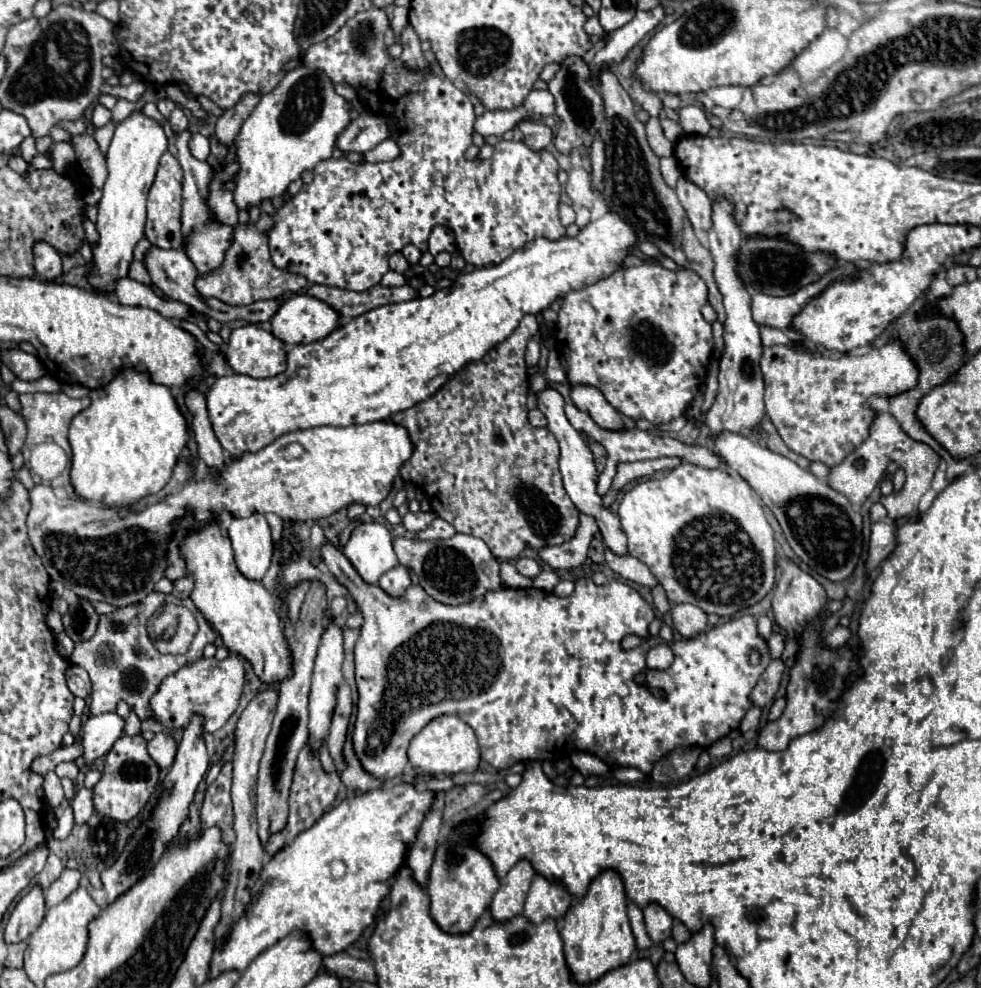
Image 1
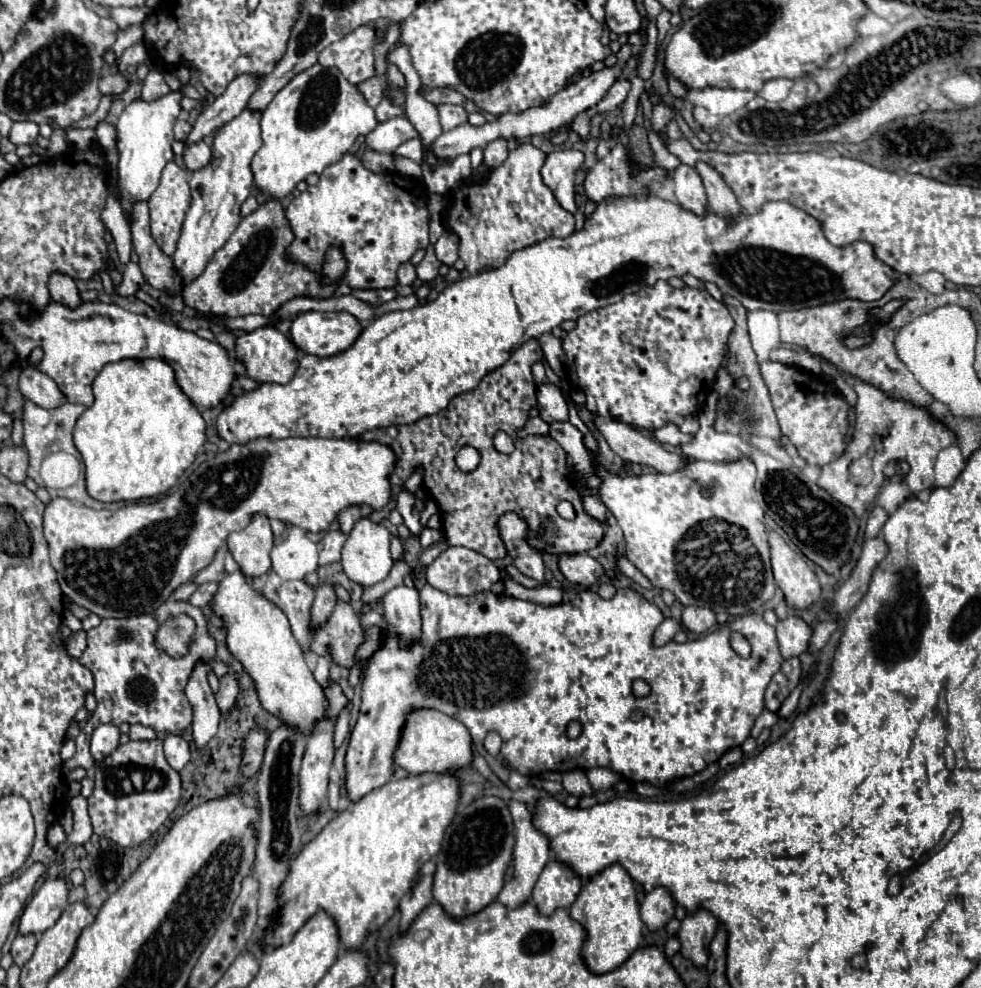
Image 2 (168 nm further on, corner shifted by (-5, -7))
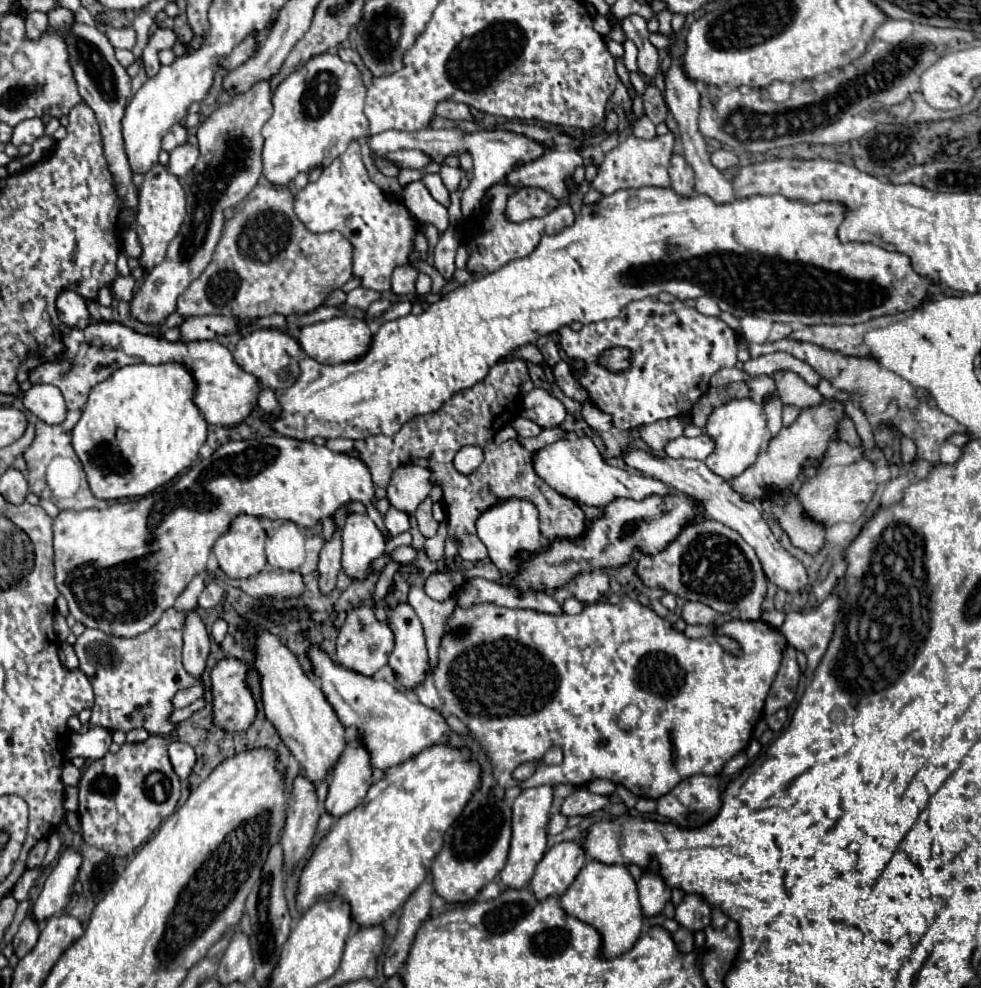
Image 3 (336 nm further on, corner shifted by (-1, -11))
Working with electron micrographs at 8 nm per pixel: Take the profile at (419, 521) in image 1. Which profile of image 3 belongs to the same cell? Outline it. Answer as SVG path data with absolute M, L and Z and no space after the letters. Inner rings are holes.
M405 461L393 471L393 477L387 485L387 499L393 507L413 513L417 505L429 495L431 487L431 471Z

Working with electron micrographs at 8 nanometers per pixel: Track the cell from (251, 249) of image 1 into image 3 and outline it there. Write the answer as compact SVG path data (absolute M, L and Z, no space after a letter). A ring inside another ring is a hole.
M261 181L245 201L235 205L233 219L225 221L221 241L215 247L207 269L197 277L177 301L177 313L189 315L233 315L267 317L281 313L285 317L307 313L325 303L331 291L341 289L353 277L353 245L337 231L311 233L293 211L293 195L287 187L275 187Z

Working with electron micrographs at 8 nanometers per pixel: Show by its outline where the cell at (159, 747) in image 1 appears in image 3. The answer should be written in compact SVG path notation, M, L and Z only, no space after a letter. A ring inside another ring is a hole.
M171 741L169 759L171 759L171 765L173 765L175 773L179 775L179 779L187 779L195 765L195 751L191 745L187 745L183 741Z

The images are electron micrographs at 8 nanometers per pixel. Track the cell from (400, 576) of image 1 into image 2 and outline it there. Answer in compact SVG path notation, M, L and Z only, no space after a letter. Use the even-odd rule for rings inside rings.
M399 585L393 587L381 599L385 621L397 639L407 645L421 635L421 617L419 617L419 593L415 587Z

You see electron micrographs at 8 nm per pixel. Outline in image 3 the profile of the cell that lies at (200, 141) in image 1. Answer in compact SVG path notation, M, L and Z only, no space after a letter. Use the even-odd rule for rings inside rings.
M185 143L185 145L179 145L177 149L169 151L169 173L173 173L175 177L183 177L189 173L189 169L193 169L193 165L197 163L197 147Z

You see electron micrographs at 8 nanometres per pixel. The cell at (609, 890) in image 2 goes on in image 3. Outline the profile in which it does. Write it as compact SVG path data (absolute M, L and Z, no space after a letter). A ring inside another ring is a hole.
M589 859L569 889L559 897L567 915L593 925L603 937L603 957L619 957L633 947L641 935L643 911L637 895L637 883L625 865L605 865Z

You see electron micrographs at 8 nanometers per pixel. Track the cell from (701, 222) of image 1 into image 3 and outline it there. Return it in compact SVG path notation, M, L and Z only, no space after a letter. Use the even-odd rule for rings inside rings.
M673 155L671 165L669 165L669 177L671 177L671 187L685 197L691 197L693 191L693 169L685 161L683 155Z

